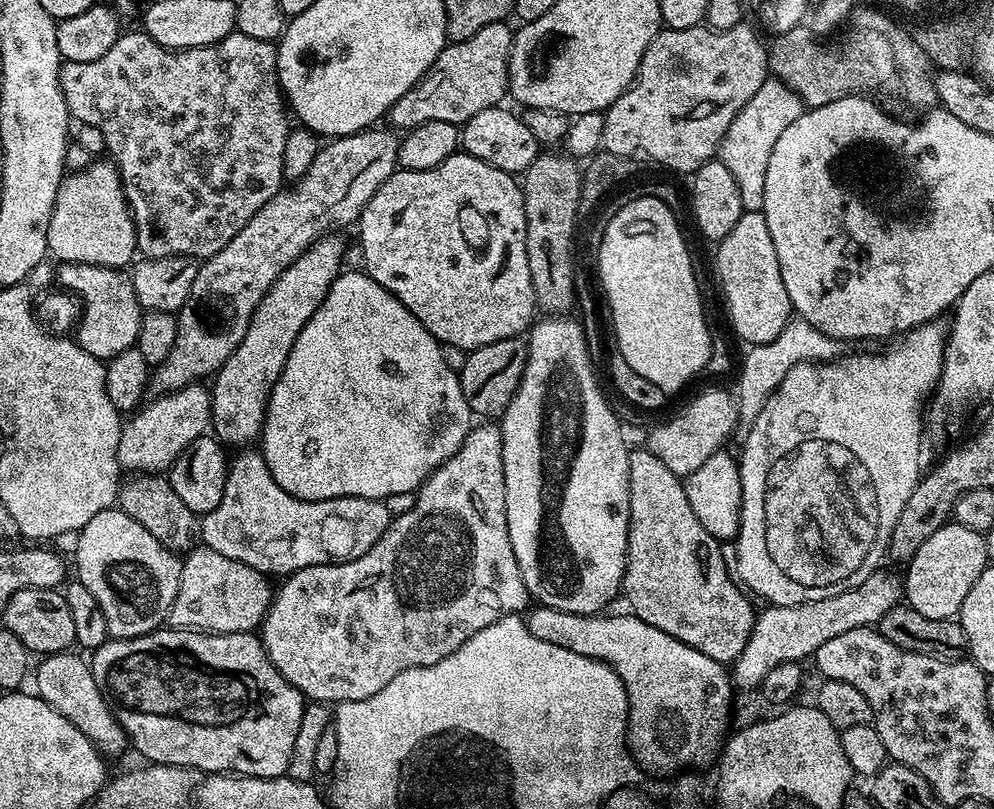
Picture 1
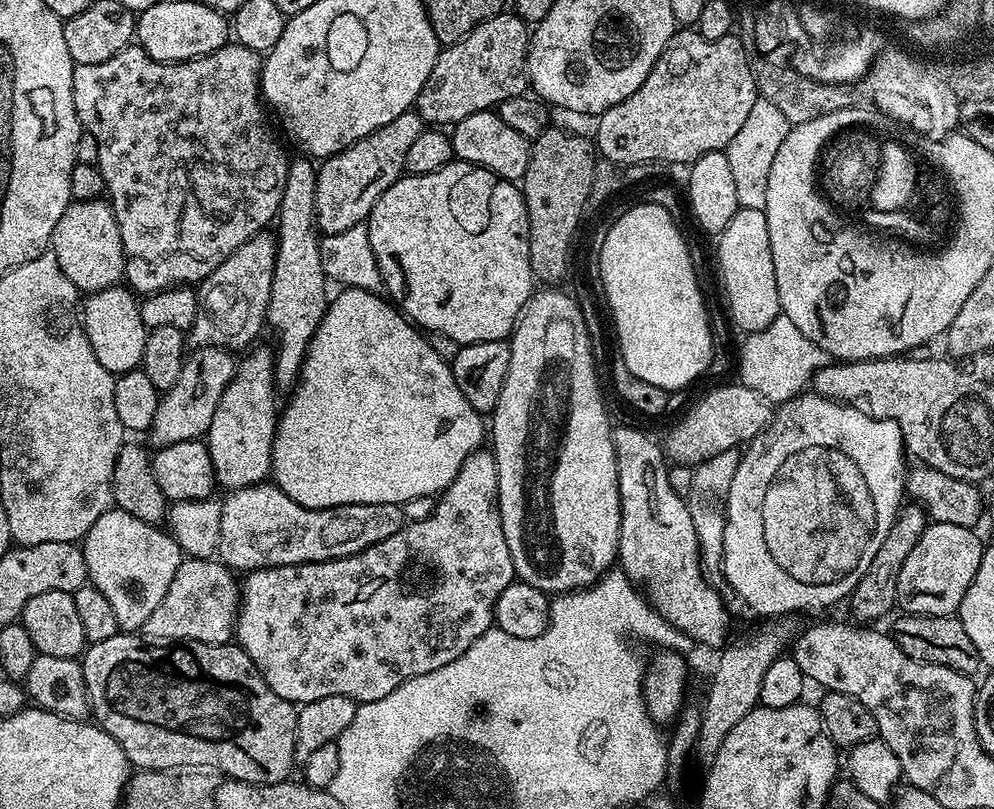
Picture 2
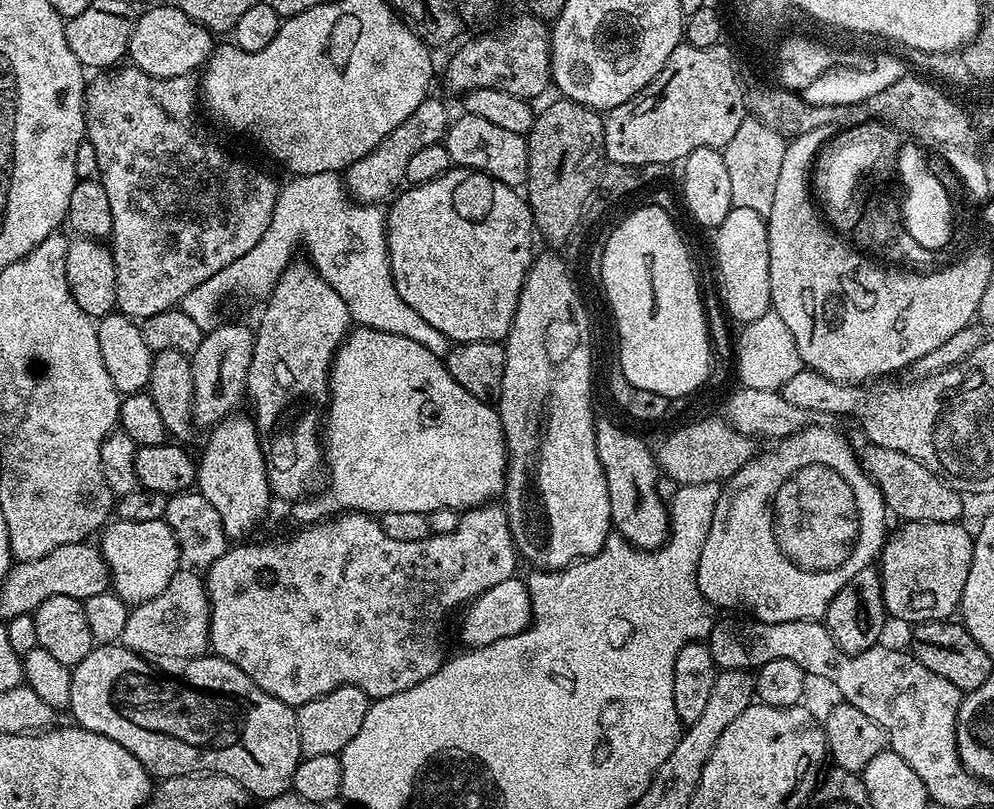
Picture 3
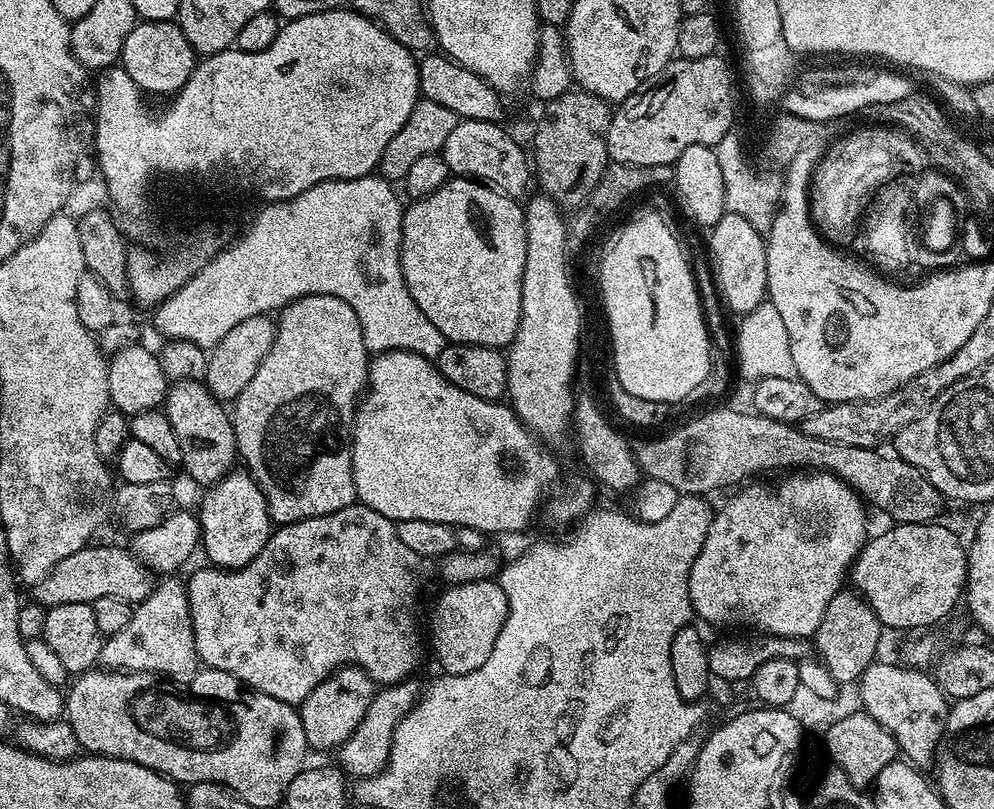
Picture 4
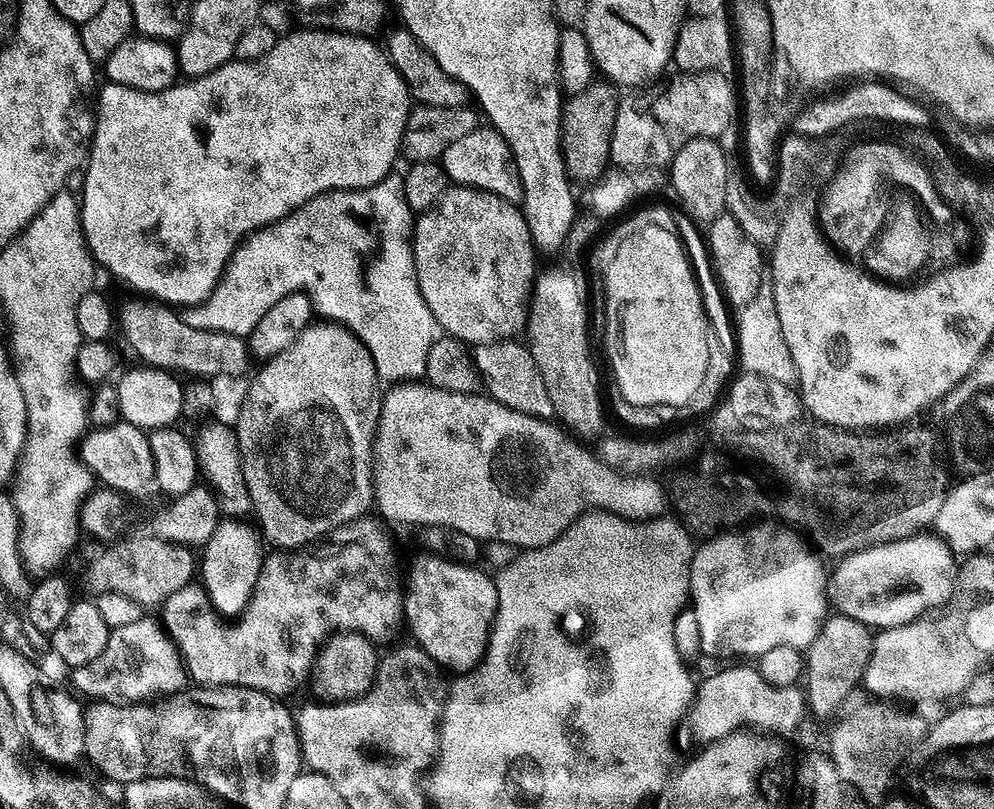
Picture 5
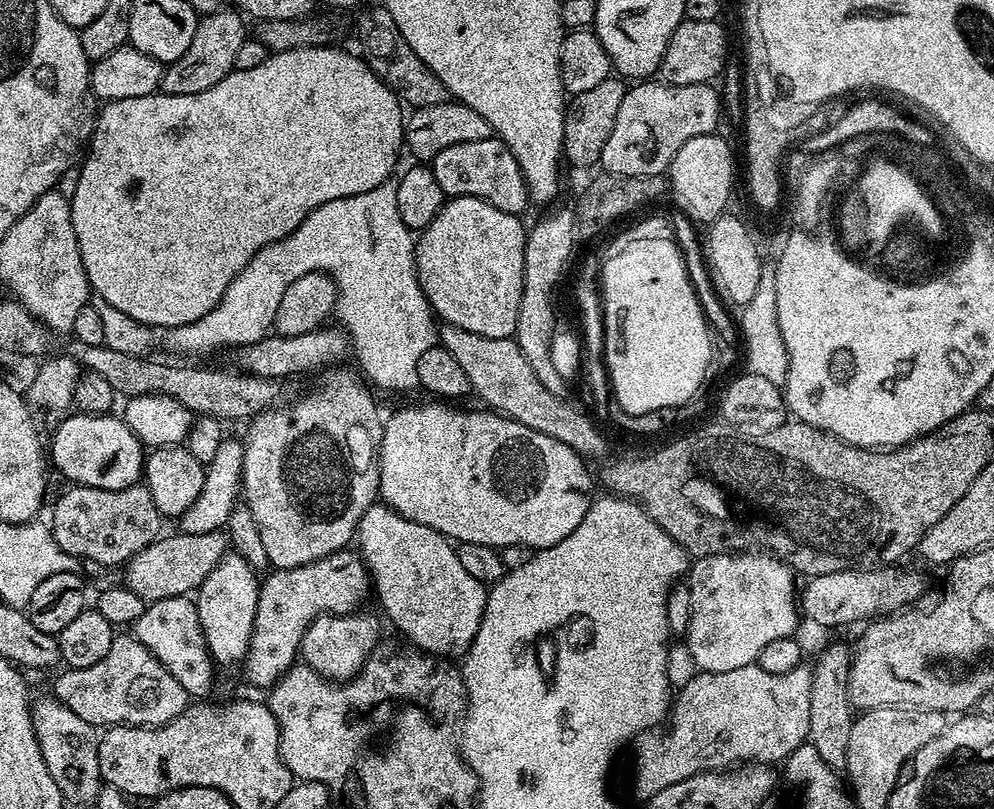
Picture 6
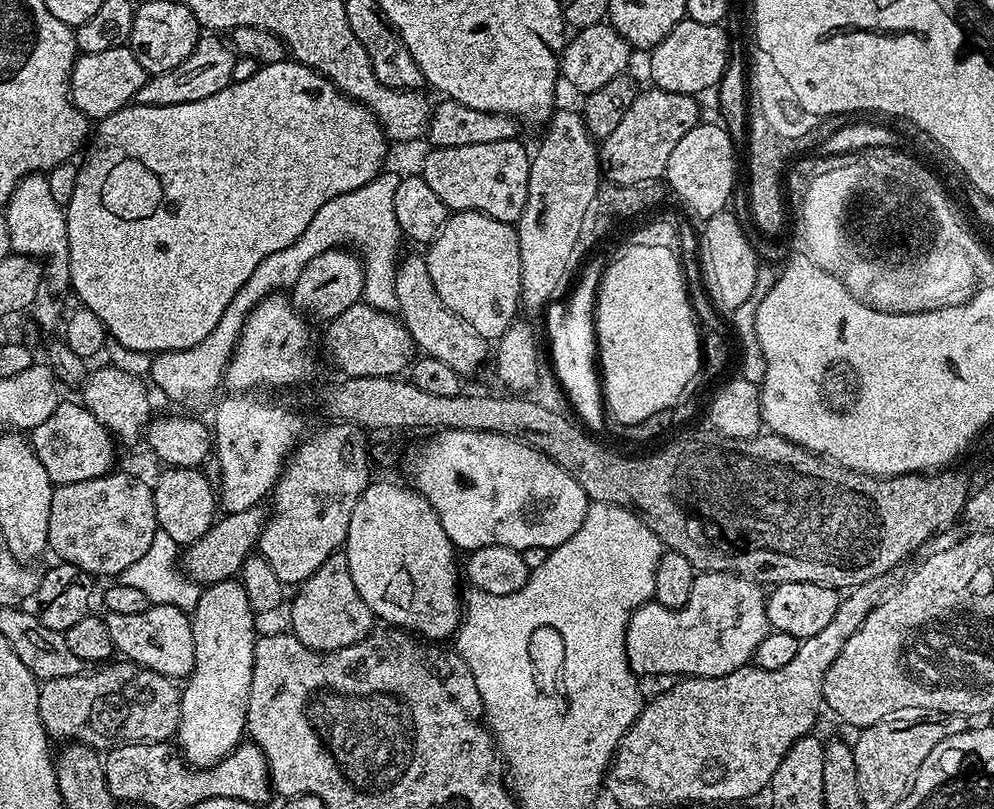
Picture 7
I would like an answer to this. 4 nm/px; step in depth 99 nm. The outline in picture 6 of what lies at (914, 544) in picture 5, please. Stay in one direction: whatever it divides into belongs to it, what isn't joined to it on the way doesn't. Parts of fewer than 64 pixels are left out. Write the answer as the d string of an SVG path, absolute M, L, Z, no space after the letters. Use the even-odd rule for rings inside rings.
M877 566L851 568L834 574L813 576L803 585L798 596L798 608L816 624L824 628L836 628L839 624L852 624L855 620L867 621L877 614L895 614L909 606L924 592L924 576L904 566Z

